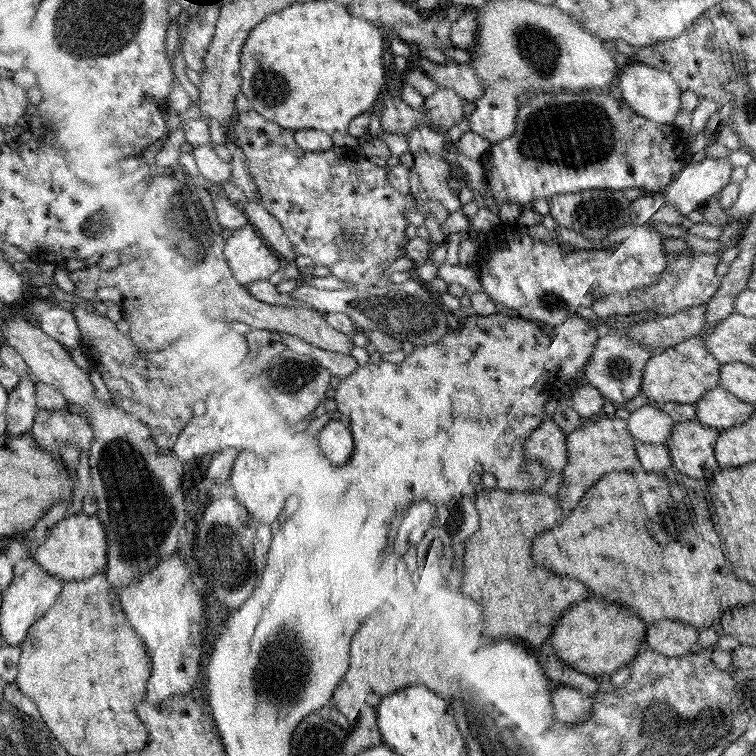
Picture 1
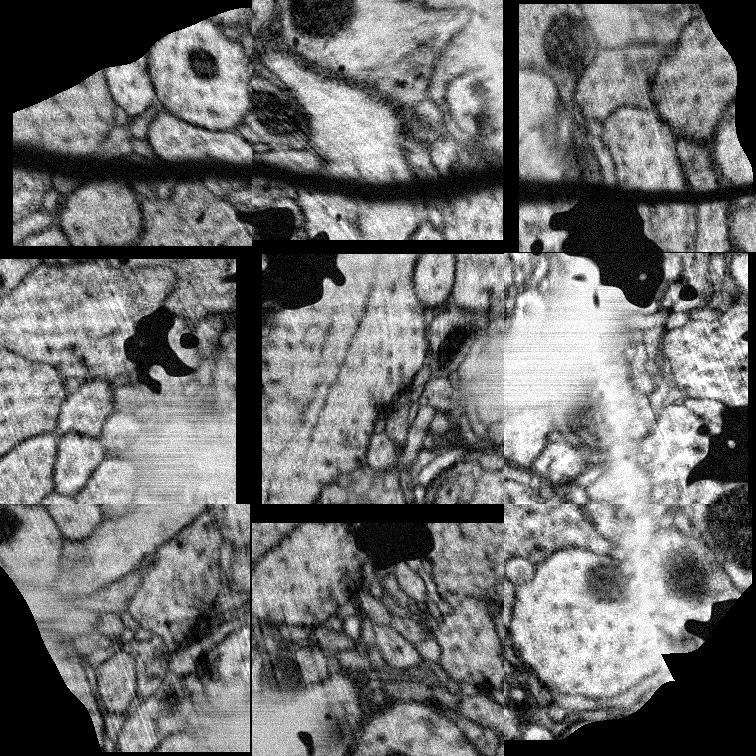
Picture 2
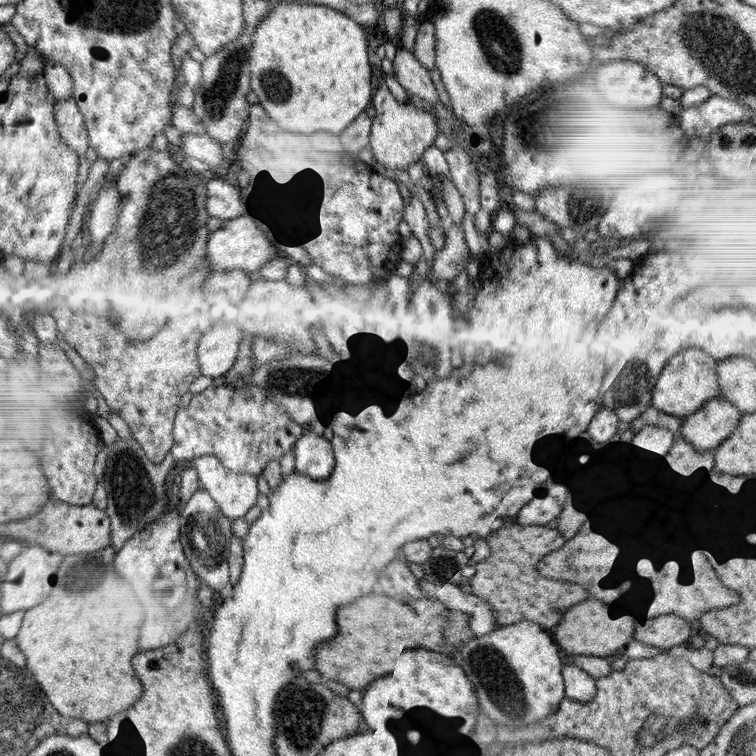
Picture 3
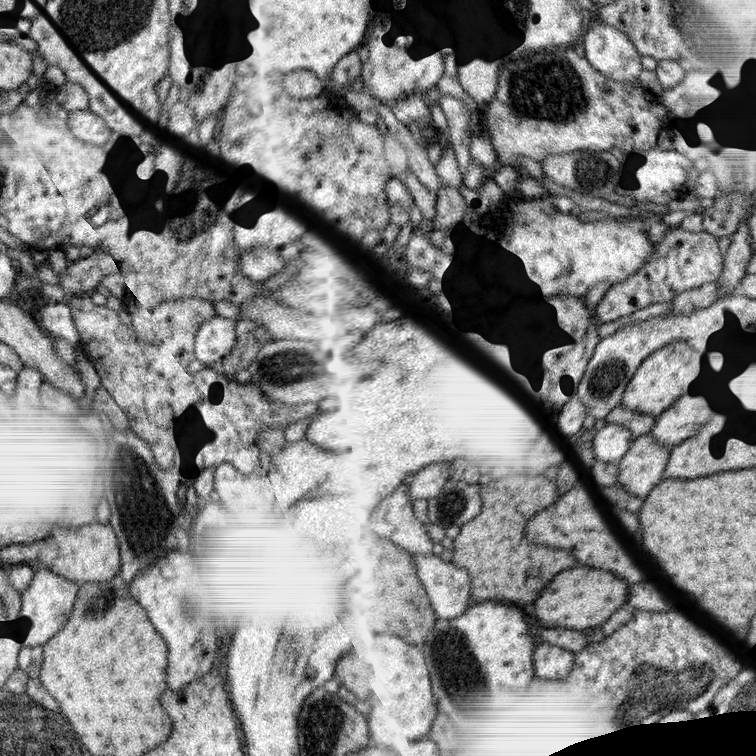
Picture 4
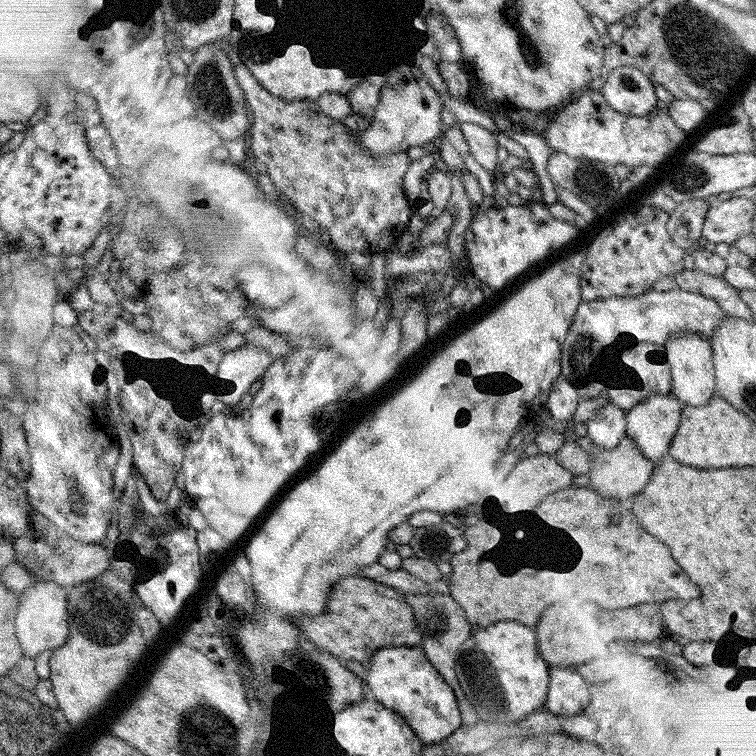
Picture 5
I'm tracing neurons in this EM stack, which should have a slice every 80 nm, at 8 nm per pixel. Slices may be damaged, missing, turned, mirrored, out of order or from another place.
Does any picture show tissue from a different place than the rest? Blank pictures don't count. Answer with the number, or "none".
none

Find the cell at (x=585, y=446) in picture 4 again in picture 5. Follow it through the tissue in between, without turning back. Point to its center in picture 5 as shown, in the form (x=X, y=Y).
(x=534, y=478)

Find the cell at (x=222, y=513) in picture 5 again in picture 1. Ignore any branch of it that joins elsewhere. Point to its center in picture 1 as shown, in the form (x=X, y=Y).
(x=264, y=486)

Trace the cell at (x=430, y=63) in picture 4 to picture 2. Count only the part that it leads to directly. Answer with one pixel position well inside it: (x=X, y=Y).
(x=470, y=646)

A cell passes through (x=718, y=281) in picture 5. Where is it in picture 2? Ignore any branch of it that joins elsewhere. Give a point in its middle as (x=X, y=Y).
(x=115, y=599)

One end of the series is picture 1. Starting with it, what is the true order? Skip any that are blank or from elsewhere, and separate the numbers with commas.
1, 4, 3, 2, 5

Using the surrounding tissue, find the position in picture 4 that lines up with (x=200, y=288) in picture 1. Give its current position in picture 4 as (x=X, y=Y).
(x=207, y=263)

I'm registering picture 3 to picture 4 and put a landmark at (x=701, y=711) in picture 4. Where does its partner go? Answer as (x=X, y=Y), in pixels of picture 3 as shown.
(x=704, y=753)

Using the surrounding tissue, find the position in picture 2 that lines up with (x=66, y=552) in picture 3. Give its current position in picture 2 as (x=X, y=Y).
(x=594, y=56)

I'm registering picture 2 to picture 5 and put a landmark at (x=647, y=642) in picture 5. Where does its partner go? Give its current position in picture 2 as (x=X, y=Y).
(x=18, y=241)

